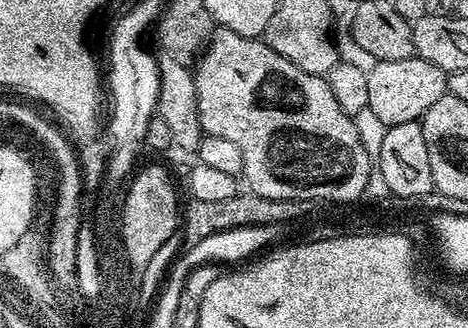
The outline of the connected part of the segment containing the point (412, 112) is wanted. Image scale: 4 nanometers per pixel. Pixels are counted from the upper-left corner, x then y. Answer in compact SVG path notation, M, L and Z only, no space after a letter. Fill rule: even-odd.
M404 59L403 61L383 61L369 71L367 77L367 101L371 113L379 117L386 127L416 123L422 115L447 94L447 73L426 59Z

